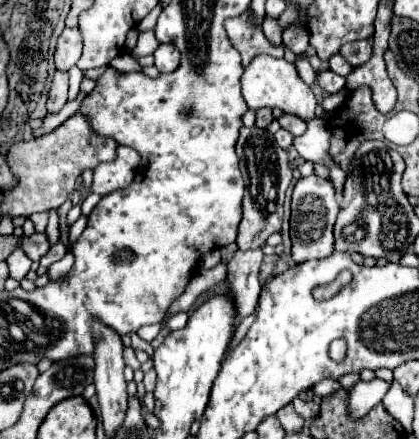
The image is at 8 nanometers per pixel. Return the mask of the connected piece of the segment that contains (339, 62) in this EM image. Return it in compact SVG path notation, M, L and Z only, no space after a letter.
M335 53L335 55L329 59L329 69L331 69L333 73L337 73L337 75L343 75L343 77L347 77L347 75L353 71L353 67L341 57L341 53Z

